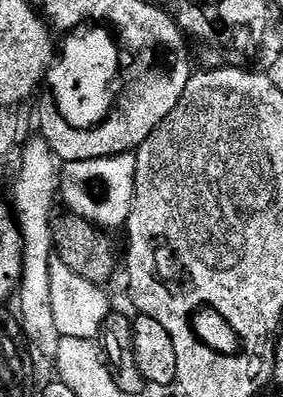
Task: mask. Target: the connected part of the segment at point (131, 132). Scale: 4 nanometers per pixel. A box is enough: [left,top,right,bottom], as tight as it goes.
[35,54,191,158]

